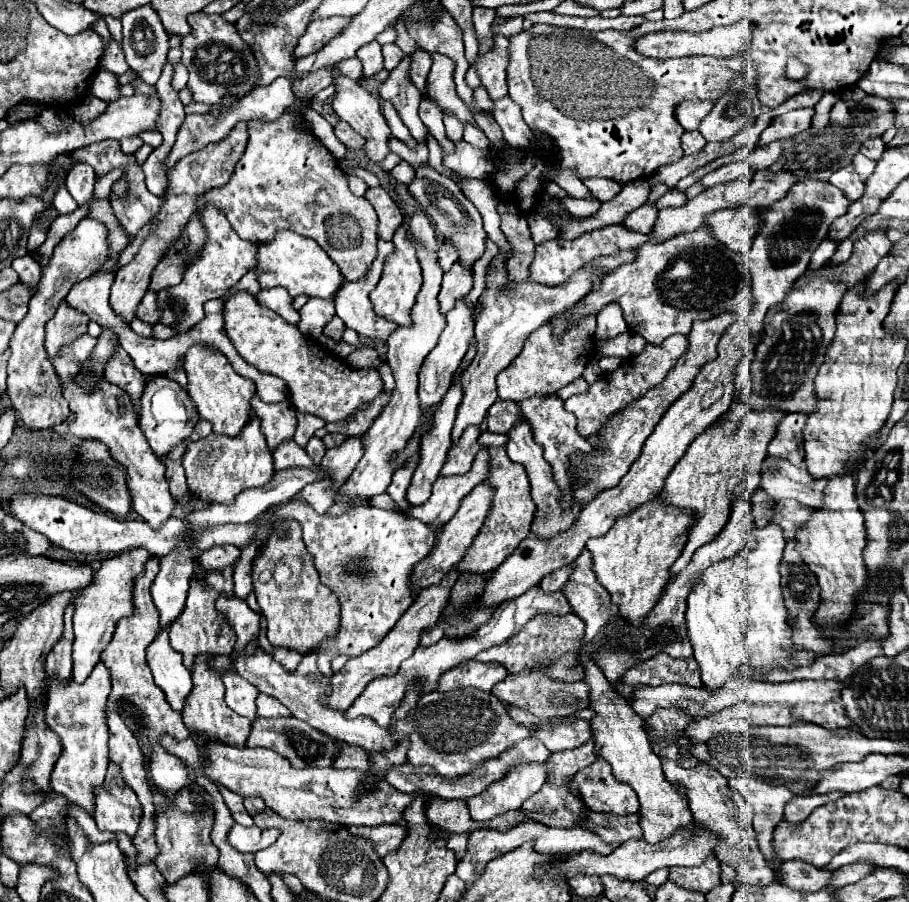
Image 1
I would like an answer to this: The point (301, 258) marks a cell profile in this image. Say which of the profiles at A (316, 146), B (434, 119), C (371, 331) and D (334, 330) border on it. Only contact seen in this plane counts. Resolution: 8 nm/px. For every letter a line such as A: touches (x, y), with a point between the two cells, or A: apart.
A: touches (313, 241)
B: apart
C: touches (336, 290)
D: apart

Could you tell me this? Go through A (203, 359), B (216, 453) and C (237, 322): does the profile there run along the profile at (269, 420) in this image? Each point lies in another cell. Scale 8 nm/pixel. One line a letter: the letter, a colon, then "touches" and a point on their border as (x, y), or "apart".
A: touches (250, 403)
B: touches (261, 430)
C: touches (292, 405)

